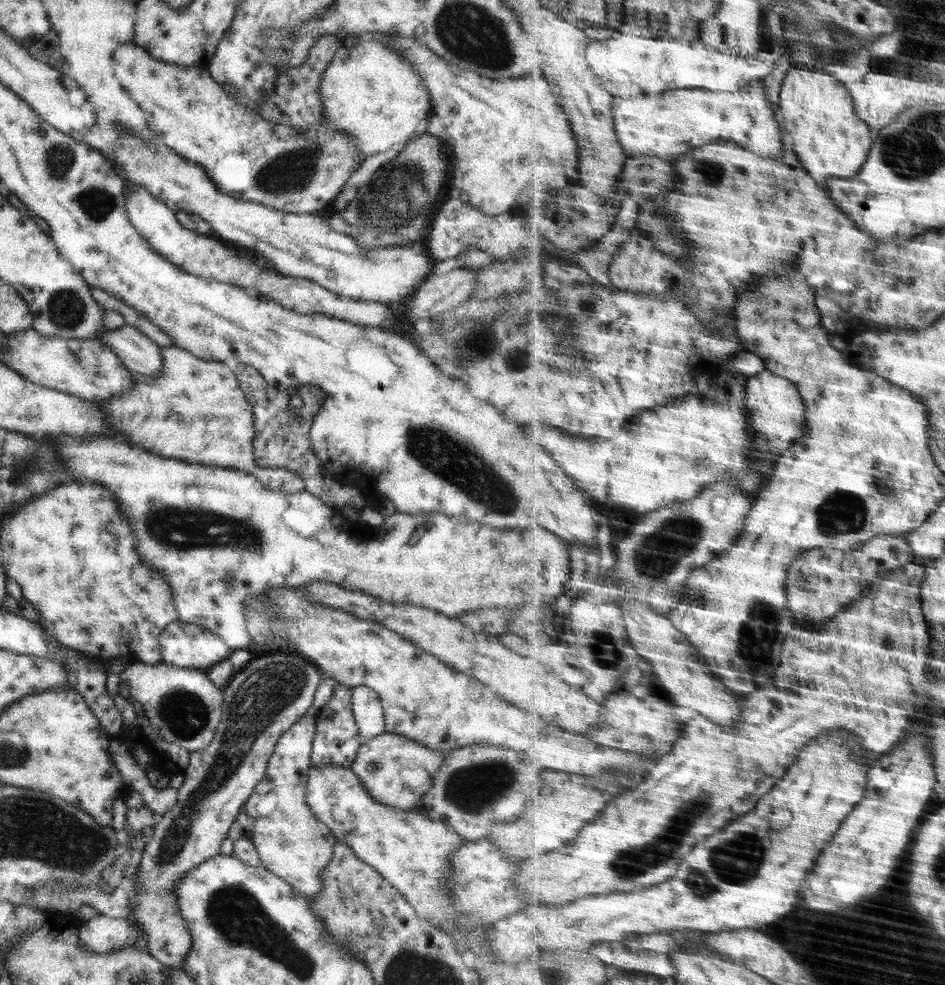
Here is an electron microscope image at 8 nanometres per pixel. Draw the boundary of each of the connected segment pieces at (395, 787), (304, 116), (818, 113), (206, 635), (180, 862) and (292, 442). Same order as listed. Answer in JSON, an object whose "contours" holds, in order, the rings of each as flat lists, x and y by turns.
{"contours":[[[386,731,362,741,350,769,377,802,397,810,414,810,422,796,432,787,431,781,448,753,435,751,424,743]],[[324,34,316,38,304,63,282,72,276,78,274,94,258,106,260,107,260,116,264,120,268,120,270,124,274,122,274,124,284,124,287,127,292,126,298,132,320,126,324,112,322,100,320,100,320,79,322,79,324,69,330,64,340,46,341,36,339,35]],[[799,64,796,70,791,70,781,92,782,116,786,123,786,129,792,133,795,140,796,151,802,159,802,166,810,171,810,175,816,179,826,190,828,181,832,177,852,178,858,175,867,164,871,156,871,150,875,146,875,136,870,125,856,114,856,102,851,90,844,82,833,76,822,66,808,66]],[[178,620,171,622,160,633,158,637,160,652,162,652,162,660,170,666,178,666,180,668,192,668,195,670,207,671,209,667,228,659,233,651,222,638,216,636,212,630,204,626,200,626,194,622,184,622]],[[278,652,274,655,256,657,248,661,242,670,236,671,233,679,224,688,222,714,214,739,204,750,190,751,190,762,182,773,185,777,182,787,178,789,178,802,162,816,160,824,154,827,152,840,145,844,138,866,138,886,132,893,132,919,112,919,99,915,80,924,78,937,80,945,94,953,110,953,123,948,128,938,136,940,144,933,148,937,148,952,160,964,166,967,182,968,184,957,192,950,190,930,180,917,174,883,198,866,204,860,215,858,221,854,222,844,229,837,229,830,236,818,241,814,244,804,252,795,254,788,264,779,268,761,274,752,278,739,296,721,311,711,316,688,324,674,314,666,306,664,302,658,294,658,292,652]],[[238,360,231,361,229,368,236,376,240,390,252,405,255,430,253,454,256,464,264,468,284,469,298,473,304,479,304,490,322,498,328,505,337,510,342,510,344,507,355,507,362,510,368,503,368,493,364,493,360,488,344,481,336,481,330,475,322,476,324,467,312,449,310,428,315,414,320,412,320,406,324,406,324,391,314,385,306,385,302,390,304,397,302,409,298,412,282,410,273,404,270,386,256,368,245,366]]]}

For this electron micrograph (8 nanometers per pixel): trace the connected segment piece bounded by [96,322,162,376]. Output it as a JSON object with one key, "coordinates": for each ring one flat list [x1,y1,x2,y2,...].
{"coordinates":[[123,322,114,330,104,329,96,338,120,358,121,364,130,373,145,376,157,376,160,373,162,369,160,346,131,324]]}

